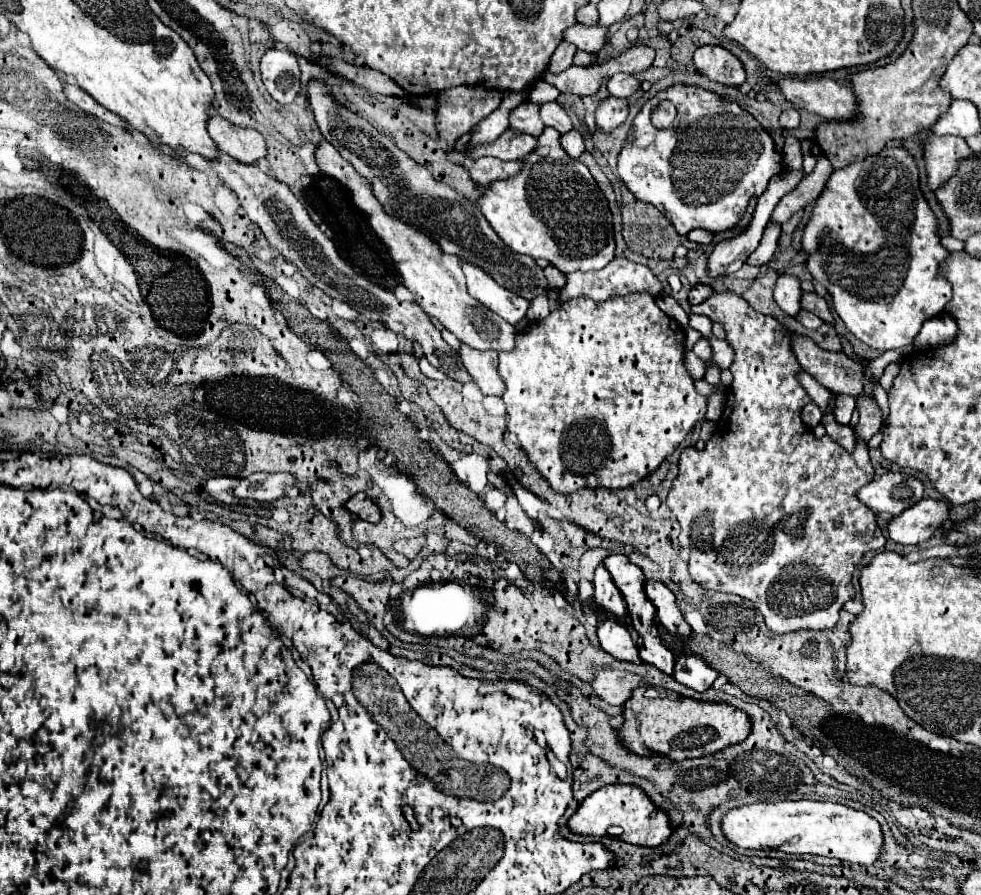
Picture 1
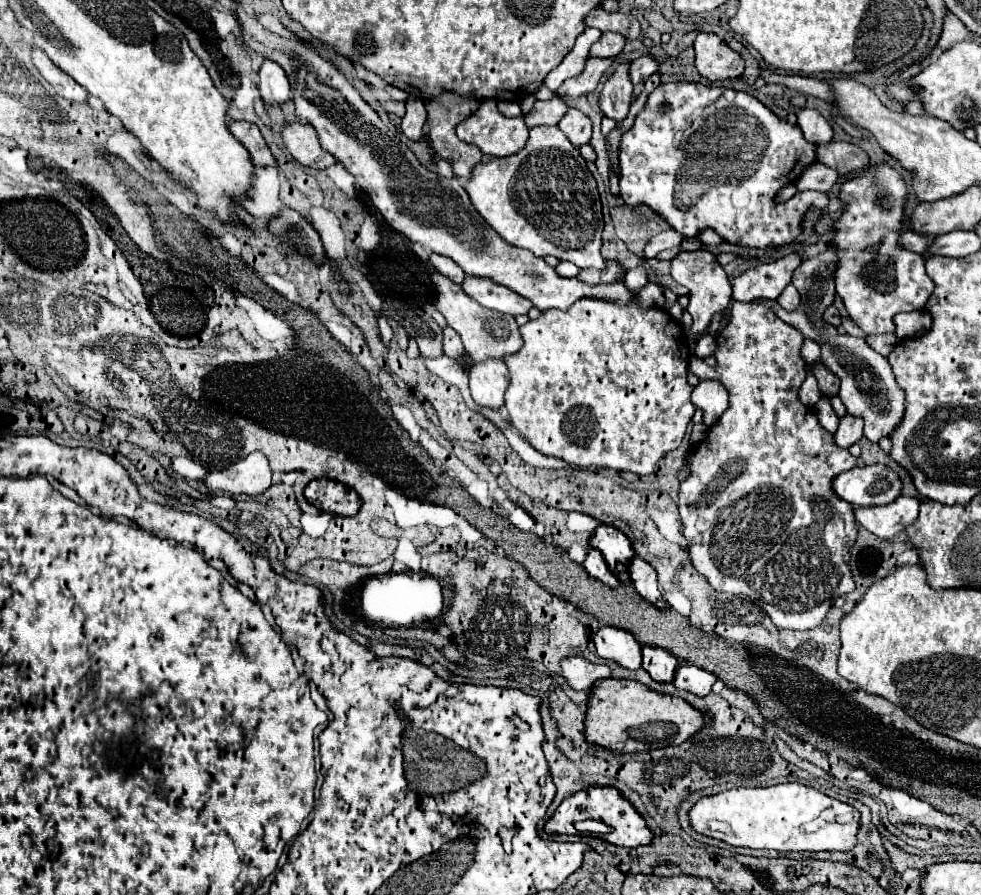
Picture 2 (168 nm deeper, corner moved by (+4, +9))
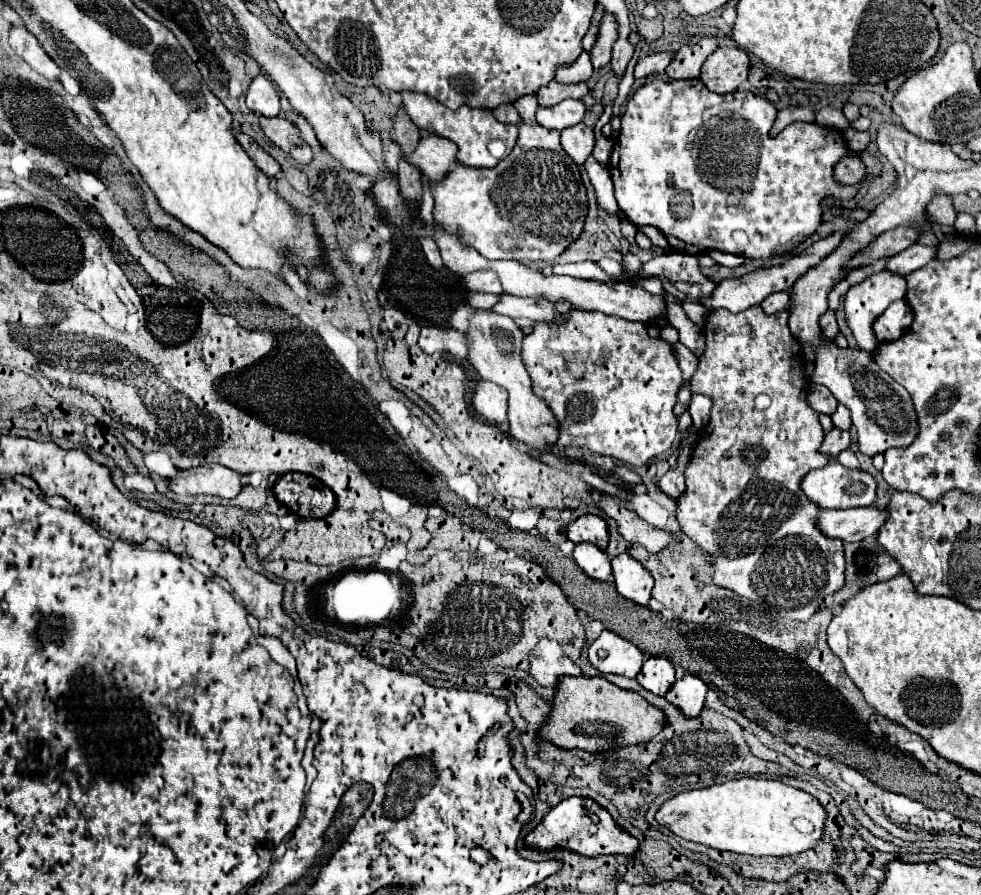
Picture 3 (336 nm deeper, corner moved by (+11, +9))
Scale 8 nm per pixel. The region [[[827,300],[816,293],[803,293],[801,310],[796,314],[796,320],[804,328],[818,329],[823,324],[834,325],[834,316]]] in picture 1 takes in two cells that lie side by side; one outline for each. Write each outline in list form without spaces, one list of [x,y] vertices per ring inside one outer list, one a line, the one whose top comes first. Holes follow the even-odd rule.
[[[803,293],[801,296],[801,309],[808,310],[816,314],[818,318],[823,320],[823,324],[834,325],[834,316],[827,300],[816,293]]]
[[[805,309],[799,310],[795,317],[797,322],[804,326],[804,328],[818,329],[823,325],[823,320],[818,318],[816,314],[813,314],[813,312],[809,312]]]

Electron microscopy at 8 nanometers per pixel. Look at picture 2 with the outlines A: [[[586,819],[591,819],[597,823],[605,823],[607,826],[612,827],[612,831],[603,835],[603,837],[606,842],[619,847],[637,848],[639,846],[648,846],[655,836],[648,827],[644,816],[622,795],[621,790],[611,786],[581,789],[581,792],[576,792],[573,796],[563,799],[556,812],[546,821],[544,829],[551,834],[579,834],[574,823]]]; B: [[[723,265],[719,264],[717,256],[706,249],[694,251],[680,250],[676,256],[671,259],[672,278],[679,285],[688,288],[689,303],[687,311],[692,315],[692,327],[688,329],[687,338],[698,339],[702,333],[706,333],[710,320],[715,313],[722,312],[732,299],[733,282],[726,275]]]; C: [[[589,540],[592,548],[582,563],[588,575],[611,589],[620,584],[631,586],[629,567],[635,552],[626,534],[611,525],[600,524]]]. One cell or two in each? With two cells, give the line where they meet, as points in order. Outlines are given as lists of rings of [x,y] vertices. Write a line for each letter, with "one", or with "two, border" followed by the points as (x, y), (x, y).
A: one
B: one
C: two, border (591, 549), (595, 548), (601, 554), (605, 563), (620, 583)

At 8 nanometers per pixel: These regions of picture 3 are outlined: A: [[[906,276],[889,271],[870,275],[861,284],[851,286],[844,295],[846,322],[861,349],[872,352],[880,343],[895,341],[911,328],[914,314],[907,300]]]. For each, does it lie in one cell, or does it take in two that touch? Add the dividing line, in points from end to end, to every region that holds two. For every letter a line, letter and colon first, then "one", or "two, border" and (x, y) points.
A: two, border (903, 300), (895, 300), (873, 322), (872, 331), (879, 341)

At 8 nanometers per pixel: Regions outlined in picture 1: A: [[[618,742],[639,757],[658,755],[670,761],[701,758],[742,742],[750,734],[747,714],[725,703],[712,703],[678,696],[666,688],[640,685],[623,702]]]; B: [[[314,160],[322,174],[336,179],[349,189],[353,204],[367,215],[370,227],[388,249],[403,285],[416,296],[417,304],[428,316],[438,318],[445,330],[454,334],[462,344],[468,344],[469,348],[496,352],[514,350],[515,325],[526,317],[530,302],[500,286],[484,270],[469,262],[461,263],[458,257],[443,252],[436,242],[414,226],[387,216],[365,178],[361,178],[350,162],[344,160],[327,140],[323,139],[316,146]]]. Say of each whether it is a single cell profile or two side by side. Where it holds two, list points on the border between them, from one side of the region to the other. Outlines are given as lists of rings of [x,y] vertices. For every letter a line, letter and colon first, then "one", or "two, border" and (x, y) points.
A: one
B: two, border (461, 263), (467, 293), (514, 325)

